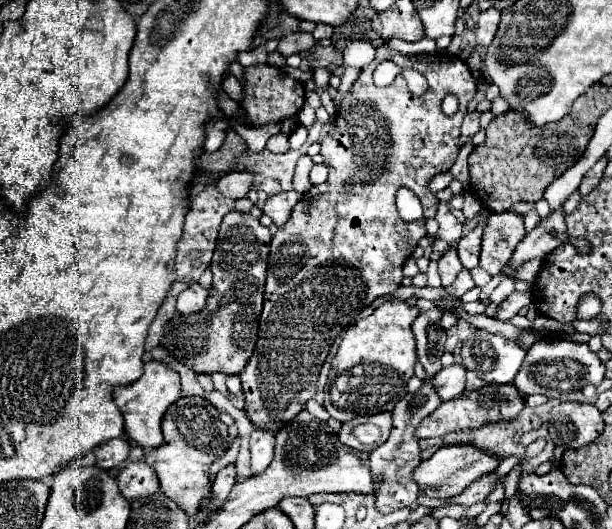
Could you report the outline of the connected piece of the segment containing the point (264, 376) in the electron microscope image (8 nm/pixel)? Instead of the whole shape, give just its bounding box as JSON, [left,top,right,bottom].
[240,46,476,430]

